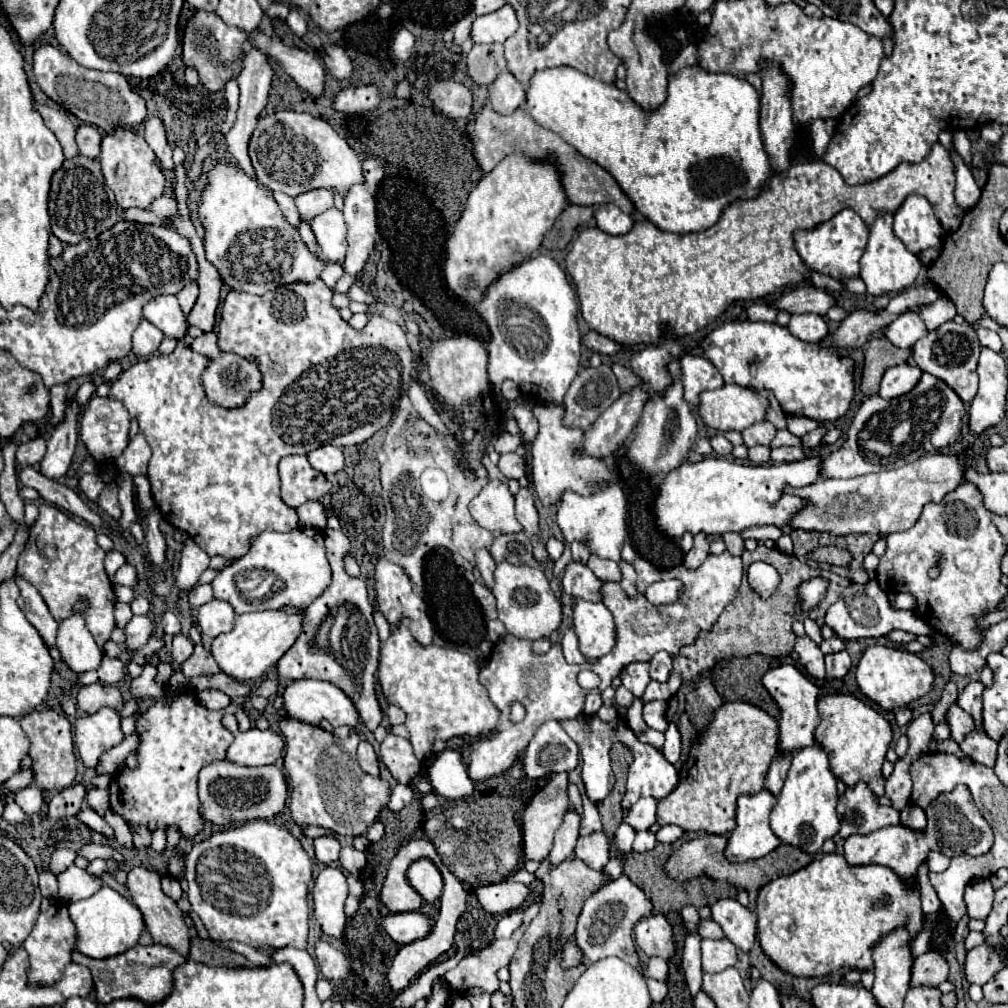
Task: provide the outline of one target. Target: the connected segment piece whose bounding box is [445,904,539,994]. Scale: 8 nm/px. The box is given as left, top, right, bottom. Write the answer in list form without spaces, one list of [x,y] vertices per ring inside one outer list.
[[[539,904],[529,906],[523,912],[523,924],[509,938],[499,938],[491,946],[487,946],[483,950],[475,950],[467,958],[463,958],[453,970],[449,970],[445,974],[447,984],[453,990],[459,990],[459,994],[463,994],[463,990],[469,990],[473,986],[481,986],[483,990],[493,994],[499,988],[497,970],[501,966],[509,964],[509,960],[517,948],[517,942],[521,940],[529,922],[533,920],[533,916],[537,912],[539,912]]]

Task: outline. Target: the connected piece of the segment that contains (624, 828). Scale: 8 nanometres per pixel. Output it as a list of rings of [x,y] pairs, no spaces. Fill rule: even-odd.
[[[623,822],[623,824],[619,826],[619,830],[615,832],[615,844],[617,844],[617,848],[619,848],[621,852],[629,852],[629,850],[631,850],[633,838],[635,838],[635,830],[633,830],[627,822]]]

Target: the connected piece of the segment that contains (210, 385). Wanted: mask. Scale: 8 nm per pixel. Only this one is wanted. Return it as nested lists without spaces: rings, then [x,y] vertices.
[[[209,332],[209,334],[203,334],[201,338],[195,338],[191,348],[199,354],[205,354],[211,358],[211,364],[207,366],[205,374],[203,374],[203,386],[205,386],[205,394],[211,402],[219,404],[219,406],[225,406],[225,408],[231,408],[231,406],[241,406],[247,398],[247,394],[251,390],[257,390],[261,386],[261,374],[257,370],[257,364],[255,362],[247,362],[235,354],[221,354],[219,348],[217,348],[217,336],[215,332]]]

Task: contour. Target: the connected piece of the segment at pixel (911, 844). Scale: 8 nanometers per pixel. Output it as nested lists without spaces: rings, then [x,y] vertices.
[[[955,786],[951,792],[939,794],[927,808],[927,826],[925,830],[913,830],[903,824],[897,826],[885,826],[873,834],[867,836],[849,836],[845,840],[845,860],[849,866],[867,866],[867,864],[881,864],[889,866],[903,882],[915,884],[917,870],[921,864],[927,862],[929,852],[937,850],[945,856],[957,856],[957,854],[969,854],[969,856],[981,856],[991,850],[995,838],[989,822],[985,822],[983,814],[977,810],[977,804],[973,802],[973,796],[967,786]]]

